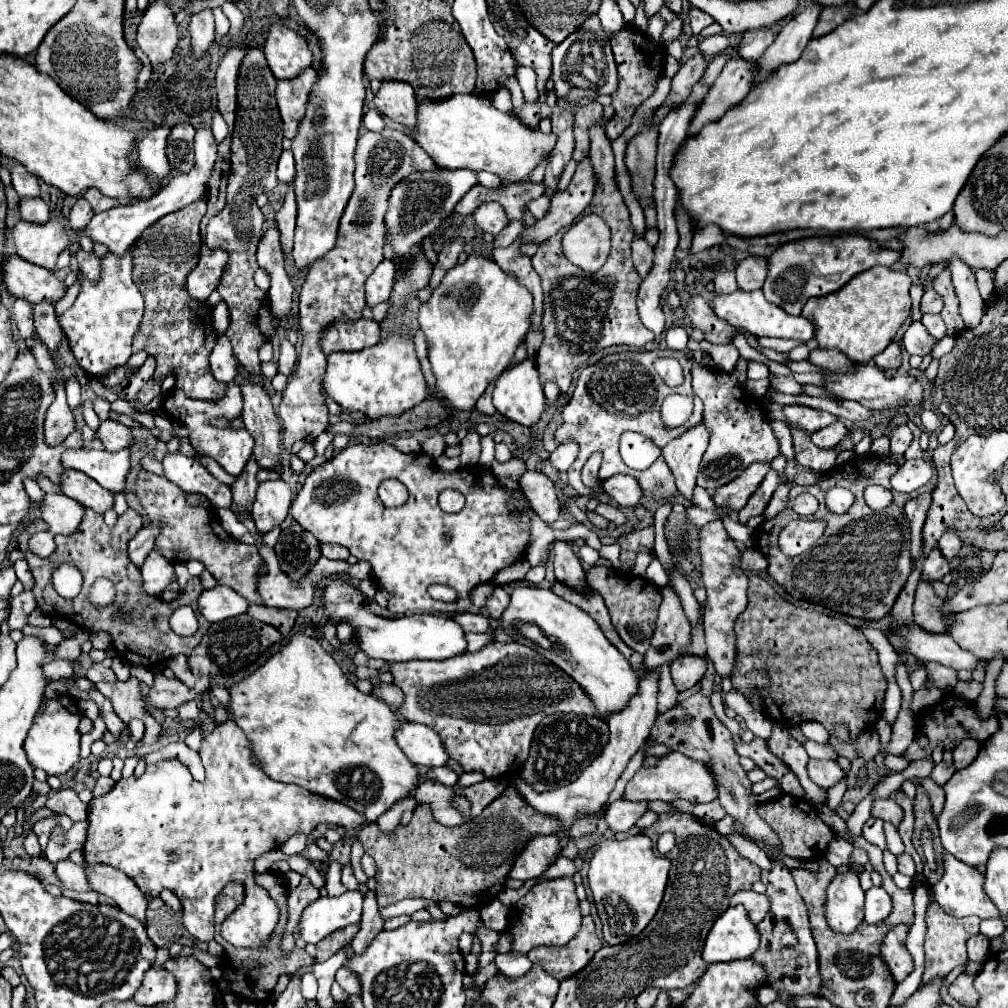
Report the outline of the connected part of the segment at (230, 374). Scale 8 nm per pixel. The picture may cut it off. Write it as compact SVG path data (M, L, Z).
M220 335L214 345L214 351L210 355L210 369L214 379L222 383L232 383L238 373L238 361L234 357L230 341L224 339L224 335Z

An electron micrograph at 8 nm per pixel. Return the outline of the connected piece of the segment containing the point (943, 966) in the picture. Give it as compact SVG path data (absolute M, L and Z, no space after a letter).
M932 903L926 911L926 925L928 925L928 931L926 931L926 941L924 941L924 955L926 955L926 969L924 969L924 983L926 981L932 981L936 977L944 977L948 975L954 967L958 965L964 965L968 961L968 955L966 955L966 941L978 933L978 927L980 927L980 919L978 917L964 917L964 919L958 919L958 917L952 917L948 913L944 913L940 909L940 905Z

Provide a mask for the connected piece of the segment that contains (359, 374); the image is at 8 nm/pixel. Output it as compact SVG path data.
M392 333L378 345L356 353L328 355L324 389L340 407L354 413L364 413L368 419L380 419L388 415L400 417L404 411L416 407L428 397L414 341L410 335L400 333Z

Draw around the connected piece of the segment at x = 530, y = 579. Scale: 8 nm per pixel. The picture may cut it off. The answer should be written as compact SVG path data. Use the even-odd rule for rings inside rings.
M539 565L529 570L529 572L525 576L525 580L529 584L538 585L544 580L545 574L546 565Z

